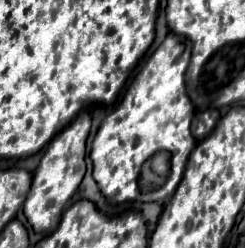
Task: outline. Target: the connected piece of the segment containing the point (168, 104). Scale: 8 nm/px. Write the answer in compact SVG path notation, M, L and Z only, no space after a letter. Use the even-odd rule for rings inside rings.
M168 34L166 40L156 48L156 52L146 60L142 70L136 74L132 84L128 86L124 100L120 106L104 120L94 142L92 142L92 164L94 164L94 180L102 196L110 204L120 202L164 202L168 200L178 182L182 180L186 160L196 146L196 140L190 132L190 124L194 118L194 106L186 94L184 72L190 62L190 42L182 36Z

